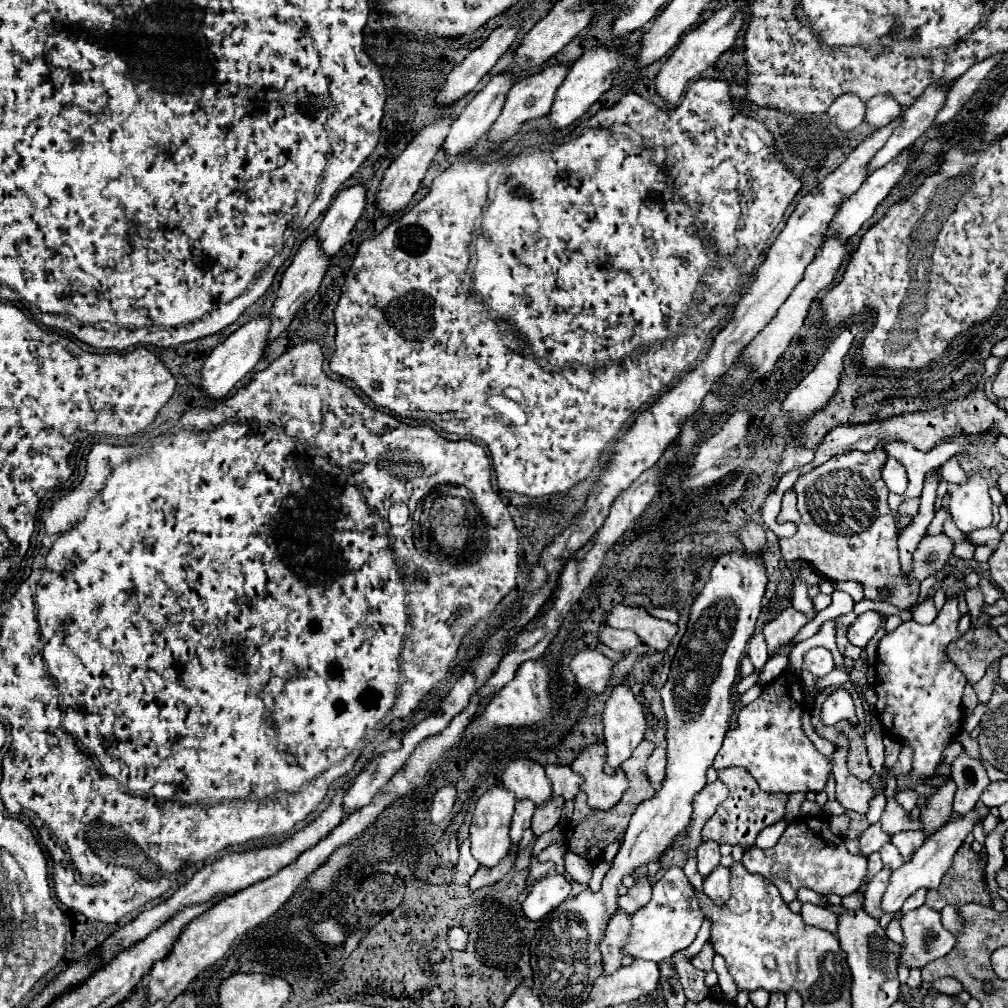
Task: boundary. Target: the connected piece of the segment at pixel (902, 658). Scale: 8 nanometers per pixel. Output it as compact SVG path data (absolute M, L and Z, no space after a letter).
M948 598L932 624L922 626L914 620L902 622L892 634L884 636L878 646L874 662L878 718L890 736L914 748L912 772L898 776L898 786L904 790L910 784L922 784L934 776L936 766L942 762L944 746L962 726L962 690L966 678L946 658L946 646L960 638L958 620L958 598Z

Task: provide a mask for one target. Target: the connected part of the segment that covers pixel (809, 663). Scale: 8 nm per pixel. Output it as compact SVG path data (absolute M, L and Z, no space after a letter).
M816 646L812 650L808 650L804 654L804 664L802 668L806 668L812 676L824 676L828 674L832 668L834 668L834 660L832 660L832 654L830 650L822 648L822 646Z

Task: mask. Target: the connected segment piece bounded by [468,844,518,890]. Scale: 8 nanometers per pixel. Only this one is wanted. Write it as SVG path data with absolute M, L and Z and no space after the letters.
M510 846L510 852L508 852L508 856L502 860L502 862L498 862L494 868L486 868L486 866L480 866L476 872L474 872L474 876L470 878L470 882L468 882L468 886L472 888L472 890L478 890L478 888L482 888L482 886L490 886L490 884L494 884L494 882L498 882L512 866L514 866L514 860L516 860L516 852L518 850L518 846Z

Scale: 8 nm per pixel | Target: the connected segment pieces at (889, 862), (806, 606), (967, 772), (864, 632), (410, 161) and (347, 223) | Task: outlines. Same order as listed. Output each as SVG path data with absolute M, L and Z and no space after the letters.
M886 842L882 848L880 848L880 856L882 856L882 862L884 862L884 866L888 866L888 868L898 868L898 864L902 864L902 858L898 856L898 850L890 844L890 842Z
M794 580L794 594L792 594L792 606L800 612L804 612L808 618L814 618L812 612L812 600L808 598L808 586L802 580Z
M962 752L952 762L952 780L958 786L956 794L954 794L952 810L958 814L974 808L982 790L986 788L986 784L990 784L982 762L976 758L970 758L966 752Z
M864 612L856 618L856 622L850 626L850 642L860 646L860 648L866 648L866 644L872 640L872 636L878 632L878 628L882 626L882 616L878 612Z
M442 118L442 120L436 120L434 124L422 128L422 132L406 146L406 150L388 166L382 182L380 182L380 190L376 194L376 210L384 216L388 214L394 214L394 212L400 212L408 206L408 202L412 200L412 196L416 194L418 186L420 186L420 180L424 178L428 166L432 164L434 156L438 154L438 150L442 148L442 142L444 138L448 136L448 126L450 122L454 122L452 118Z
M352 186L342 190L330 204L328 212L324 214L318 230L314 232L318 244L326 256L334 256L346 242L348 236L358 222L366 204L366 188Z

